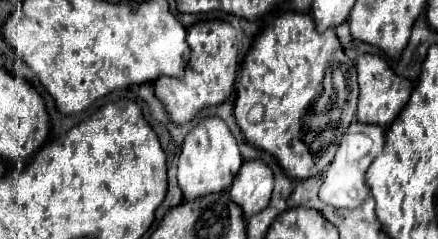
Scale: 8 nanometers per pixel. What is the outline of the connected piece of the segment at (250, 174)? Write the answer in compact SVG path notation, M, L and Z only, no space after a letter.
M248 160L242 164L238 176L230 186L230 198L242 208L244 216L250 218L262 212L274 188L274 174L262 160Z

